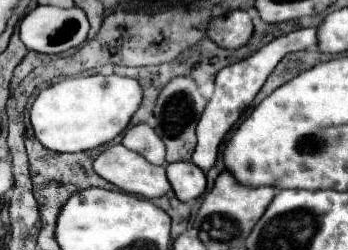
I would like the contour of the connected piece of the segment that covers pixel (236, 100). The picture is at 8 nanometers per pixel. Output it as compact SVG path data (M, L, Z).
M298 29L294 33L288 33L284 37L274 39L272 43L268 43L266 47L262 47L258 53L254 53L252 57L234 63L230 67L224 67L218 75L216 75L216 89L212 99L208 101L200 123L196 127L196 135L198 135L198 147L192 155L192 163L198 165L202 171L208 171L214 167L216 159L218 159L218 149L220 143L224 141L226 133L236 125L236 121L240 119L240 115L252 105L256 93L260 91L260 87L264 85L264 81L268 79L268 75L272 73L272 69L282 61L284 55L294 53L294 51L304 51L310 47L318 45L318 31L316 29Z

